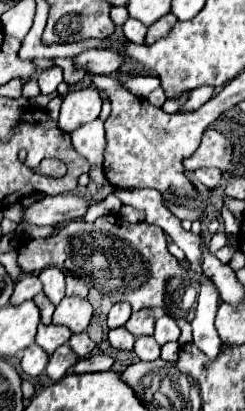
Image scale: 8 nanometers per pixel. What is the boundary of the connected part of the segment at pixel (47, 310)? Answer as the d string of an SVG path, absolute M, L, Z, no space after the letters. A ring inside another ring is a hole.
M39 293L33 301L35 301L35 305L41 309L41 323L43 323L43 325L51 325L51 315L53 315L53 311L55 311L55 305L53 305L43 293Z

